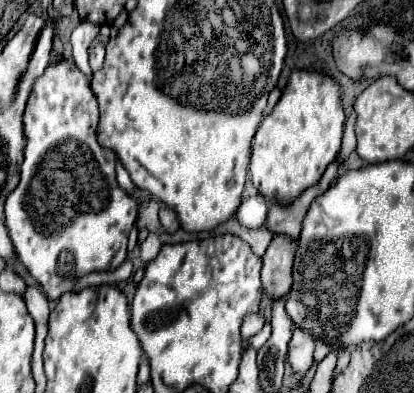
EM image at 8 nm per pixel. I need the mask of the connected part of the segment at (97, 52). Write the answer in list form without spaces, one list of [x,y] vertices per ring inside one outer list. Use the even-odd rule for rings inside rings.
[[[95,42],[91,48],[89,48],[89,62],[91,62],[91,68],[93,72],[97,72],[101,66],[103,66],[105,58],[105,46],[101,42]]]

